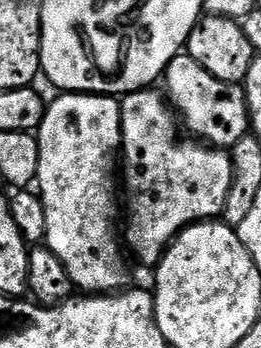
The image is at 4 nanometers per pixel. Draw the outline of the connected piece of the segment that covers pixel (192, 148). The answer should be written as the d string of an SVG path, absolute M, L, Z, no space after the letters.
M147 89L145 91L134 91L131 95L125 96L121 100L122 104L122 145L120 148L120 183L126 186L126 195L124 191L124 243L130 251L149 269L157 268L158 262L162 259L162 254L167 251L178 237L178 232L183 231L185 227L191 227L193 223L203 221L214 221L221 216L225 209L225 202L228 201L228 193L232 187L233 179L233 161L231 156L225 150L209 146L197 138L185 137L181 139L178 136L178 127L180 131L180 119L173 107L170 106L167 96L158 89Z

